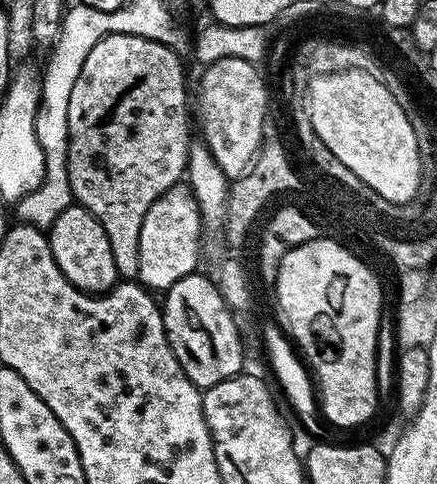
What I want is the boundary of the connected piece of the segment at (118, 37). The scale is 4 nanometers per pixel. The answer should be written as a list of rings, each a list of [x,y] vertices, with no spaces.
[[[112,33],[106,36],[88,53],[88,58],[84,60],[84,66],[80,69],[80,76],[77,78],[75,85],[72,86],[72,98],[69,99],[68,105],[68,182],[72,186],[72,194],[75,201],[81,204],[83,208],[87,208],[90,213],[98,219],[100,226],[104,226],[104,234],[108,234],[108,242],[112,242],[112,254],[116,258],[116,266],[118,267],[119,277],[134,278],[138,275],[138,267],[140,266],[140,226],[144,226],[144,214],[148,214],[148,210],[152,206],[152,202],[156,202],[156,198],[160,198],[173,184],[179,183],[183,179],[186,171],[186,159],[190,153],[192,137],[190,137],[190,116],[192,120],[192,108],[186,105],[186,76],[182,73],[182,60],[177,52],[160,42],[149,40],[144,37],[136,37],[132,34]]]

